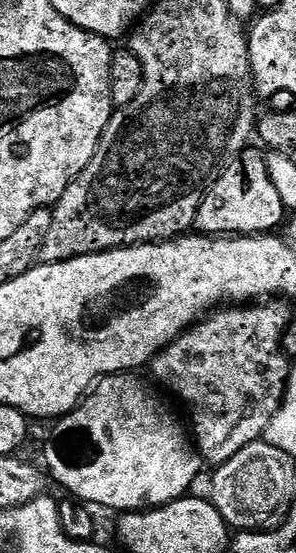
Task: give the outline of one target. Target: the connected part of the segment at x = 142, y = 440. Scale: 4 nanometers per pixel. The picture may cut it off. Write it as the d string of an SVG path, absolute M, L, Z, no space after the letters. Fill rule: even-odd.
M134 372L112 373L102 378L102 380L100 380L98 384L96 384L94 388L92 388L90 392L88 392L87 396L84 397L83 400L79 402L78 407L75 410L73 410L73 412L66 413L63 417L58 418L58 420L54 422L54 425L55 425L55 430L52 431L51 438L49 438L48 441L45 442L43 445L43 457L45 460L47 460L47 465L45 464L46 472L50 474L50 476L53 478L54 484L56 481L57 484L64 485L64 487L67 488L69 492L71 492L68 494L70 494L72 498L78 499L80 502L86 503L88 506L91 507L96 507L95 505L104 505L104 507L107 509L119 509L118 511L146 511L152 507L167 505L170 501L178 501L180 497L184 496L184 494L188 492L188 489L190 487L190 484L193 482L193 479L196 478L197 474L201 472L201 470L204 468L205 465L205 462L203 458L199 456L199 451L198 449L195 448L192 438L189 436L188 430L185 428L185 425L184 425L185 430L183 430L182 423L179 422L178 419L175 418L173 414L171 414L170 407L167 406L165 402L158 401L157 398L150 397L150 395L147 394L146 383L143 382L142 379L139 378L139 375L136 375Z

